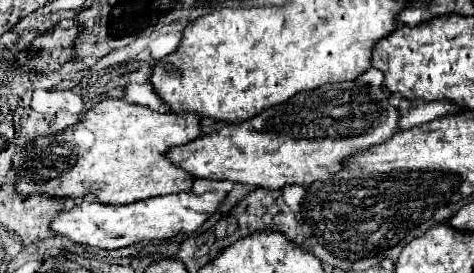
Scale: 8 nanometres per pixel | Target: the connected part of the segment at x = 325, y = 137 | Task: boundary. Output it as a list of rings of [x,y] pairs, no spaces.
[[[346,81],[346,83],[328,83],[328,85],[322,85],[320,89],[314,89],[314,91],[302,91],[298,95],[294,95],[294,99],[282,103],[282,105],[276,105],[276,107],[270,107],[266,111],[262,111],[258,117],[252,117],[250,121],[244,121],[242,125],[226,125],[222,127],[220,131],[214,131],[210,135],[204,135],[204,137],[198,137],[186,145],[180,145],[180,147],[174,147],[166,153],[168,157],[168,163],[184,169],[186,173],[190,173],[194,179],[216,179],[216,181],[232,181],[232,183],[248,183],[248,185],[254,185],[254,187],[264,187],[264,189],[282,189],[284,185],[302,185],[302,187],[310,187],[314,181],[326,181],[330,175],[334,175],[334,171],[342,169],[342,159],[350,157],[352,153],[356,151],[362,151],[362,149],[368,149],[376,143],[382,143],[386,141],[390,135],[394,135],[394,131],[398,131],[398,111],[388,103],[388,91],[384,87],[378,87],[378,89],[370,89],[368,85],[362,85],[358,81]]]

